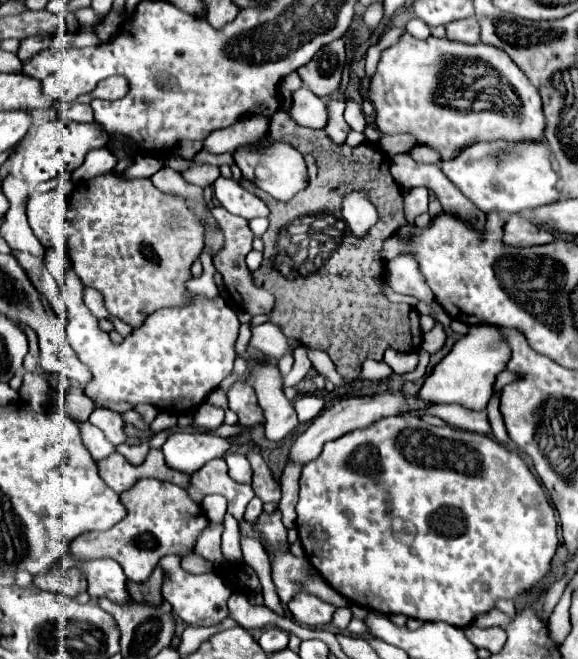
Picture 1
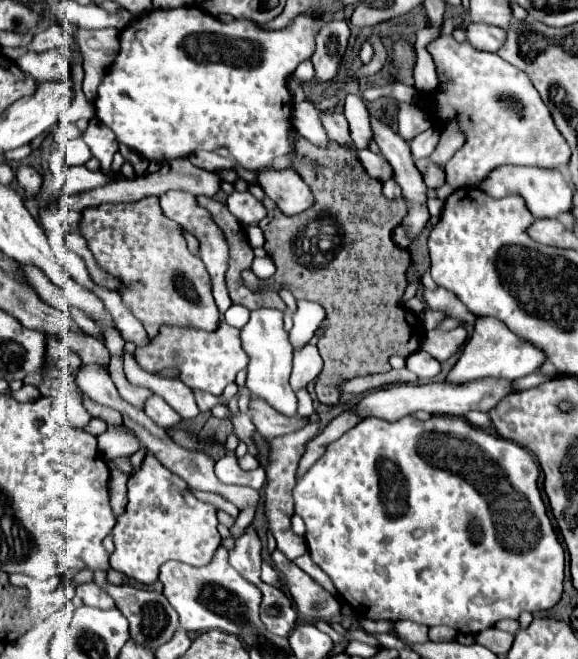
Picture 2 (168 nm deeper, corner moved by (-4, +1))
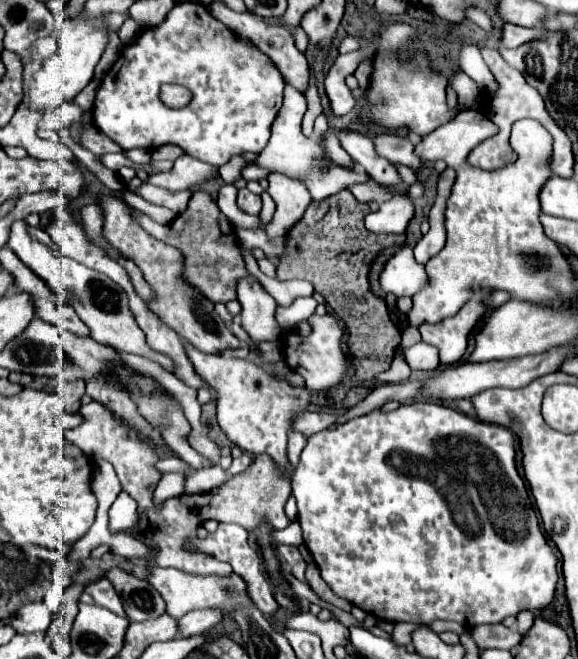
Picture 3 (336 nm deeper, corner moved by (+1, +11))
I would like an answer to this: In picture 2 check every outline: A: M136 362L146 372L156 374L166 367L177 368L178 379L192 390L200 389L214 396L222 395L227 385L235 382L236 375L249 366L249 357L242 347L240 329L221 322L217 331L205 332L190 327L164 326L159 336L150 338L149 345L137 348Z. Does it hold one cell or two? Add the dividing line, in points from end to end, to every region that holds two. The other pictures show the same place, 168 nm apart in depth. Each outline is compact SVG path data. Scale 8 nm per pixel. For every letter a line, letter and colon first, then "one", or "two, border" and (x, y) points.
A: one

